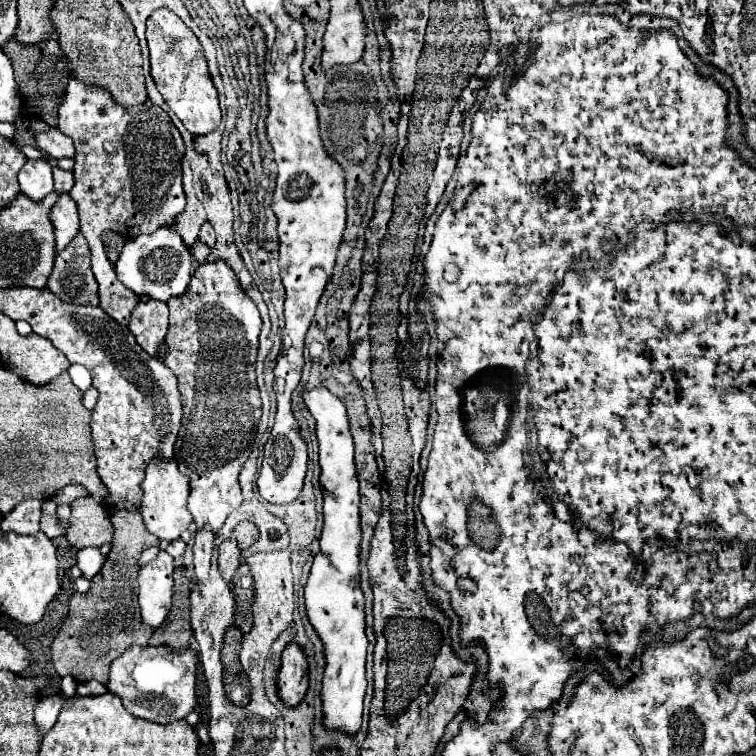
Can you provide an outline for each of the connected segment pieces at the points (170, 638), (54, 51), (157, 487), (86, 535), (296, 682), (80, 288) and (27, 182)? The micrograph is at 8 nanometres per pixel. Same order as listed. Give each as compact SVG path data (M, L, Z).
M177 566L175 574L175 586L173 586L173 608L169 618L165 618L165 624L161 624L151 640L149 646L167 644L173 650L187 648L193 636L191 624L189 624L189 578L183 576L183 568Z
M11 38L5 44L3 52L9 56L9 60L15 68L15 80L19 84L23 102L27 102L27 104L31 102L37 118L45 120L49 126L57 126L57 108L65 96L65 84L69 82L69 76L71 76L69 62L65 60L65 54L59 48L59 42L55 38L49 38L39 44L23 46L15 38Z
M161 462L147 466L147 476L141 484L143 488L143 504L141 504L141 516L145 520L145 526L151 534L155 534L159 540L173 542L177 540L193 522L191 514L187 512L187 498L189 498L189 478L183 476L177 470L177 462Z
M91 496L79 498L71 504L69 524L67 540L79 550L87 546L103 546L113 538L113 524L109 514Z
M289 644L281 656L281 668L277 674L277 694L279 700L293 708L307 692L307 660L297 644Z
M77 234L69 246L57 254L47 288L63 302L99 306L97 282L91 272L89 256L89 244L81 234Z
M27 160L19 170L19 186L27 198L41 202L49 192L53 192L51 166L45 160Z

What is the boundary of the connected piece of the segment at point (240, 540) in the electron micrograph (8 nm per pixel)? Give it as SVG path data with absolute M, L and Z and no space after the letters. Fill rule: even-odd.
M239 522L237 526L235 526L235 538L237 538L237 544L239 544L239 548L241 550L247 550L253 542L255 542L255 538L257 538L257 528L255 528L255 524L253 522Z

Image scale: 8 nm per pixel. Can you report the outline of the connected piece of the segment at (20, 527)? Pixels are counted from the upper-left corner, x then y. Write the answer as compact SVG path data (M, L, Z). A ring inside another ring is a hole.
M23 500L7 516L1 518L1 530L13 530L17 534L33 534L39 530L41 500Z

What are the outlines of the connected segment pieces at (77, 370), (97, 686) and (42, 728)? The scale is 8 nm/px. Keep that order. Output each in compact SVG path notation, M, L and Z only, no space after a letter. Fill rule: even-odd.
M71 364L71 366L69 366L69 376L71 376L73 384L75 384L79 390L83 390L83 392L91 386L91 374L89 374L89 370L83 368L83 366L79 366L79 364Z
M97 680L81 682L81 684L77 686L77 694L81 694L81 696L97 696L97 694L105 694L105 692L107 692L105 684L101 684L101 682L97 682Z
M53 694L53 696L43 696L37 706L35 706L35 728L39 732L39 738L43 738L51 728L53 724L57 722L57 716L59 716L59 710L61 710L61 704L63 704L63 698L59 694Z

